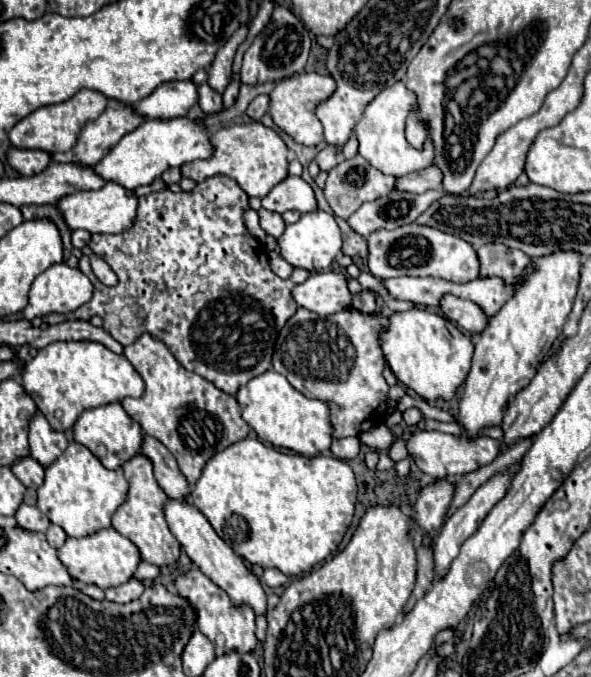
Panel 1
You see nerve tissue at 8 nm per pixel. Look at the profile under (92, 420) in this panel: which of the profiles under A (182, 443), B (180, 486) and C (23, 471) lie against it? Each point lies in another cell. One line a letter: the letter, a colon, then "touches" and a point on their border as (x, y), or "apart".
A: touches (132, 418)
B: touches (141, 443)
C: apart

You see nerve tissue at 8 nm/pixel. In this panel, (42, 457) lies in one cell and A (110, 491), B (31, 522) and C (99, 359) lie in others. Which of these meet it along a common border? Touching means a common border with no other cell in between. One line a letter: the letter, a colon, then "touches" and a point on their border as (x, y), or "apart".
A: touches (59, 455)
B: apart
C: touches (50, 424)

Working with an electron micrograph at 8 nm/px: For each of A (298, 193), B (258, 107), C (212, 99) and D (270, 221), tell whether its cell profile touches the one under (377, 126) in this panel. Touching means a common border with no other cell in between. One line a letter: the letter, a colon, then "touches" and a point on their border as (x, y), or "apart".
A: apart
B: apart
C: apart
D: apart

